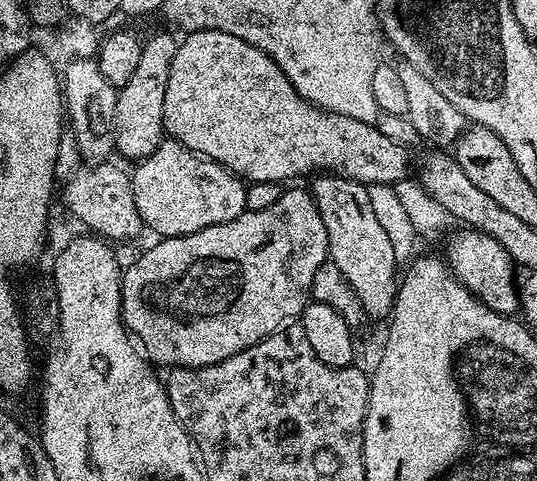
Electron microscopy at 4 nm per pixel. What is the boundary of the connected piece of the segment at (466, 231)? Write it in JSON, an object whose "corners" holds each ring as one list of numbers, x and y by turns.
{"corners":[[464,228,461,231,461,234,454,235,448,242,446,261,449,270,475,298,481,298,491,310,499,314,515,315,520,304,520,295,518,281,512,275,514,263,511,256,489,234,473,228]]}

